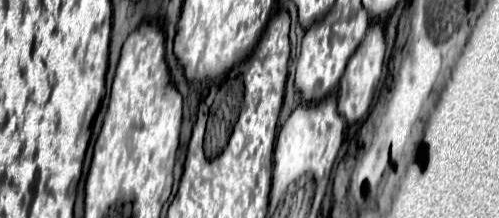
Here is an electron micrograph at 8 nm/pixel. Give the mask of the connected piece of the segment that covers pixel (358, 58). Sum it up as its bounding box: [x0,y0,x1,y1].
[338,24,386,124]

